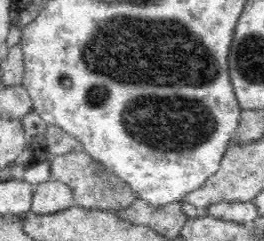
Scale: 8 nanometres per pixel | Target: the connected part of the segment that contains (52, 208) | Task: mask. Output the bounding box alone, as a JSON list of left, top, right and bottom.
[30,179,75,214]

